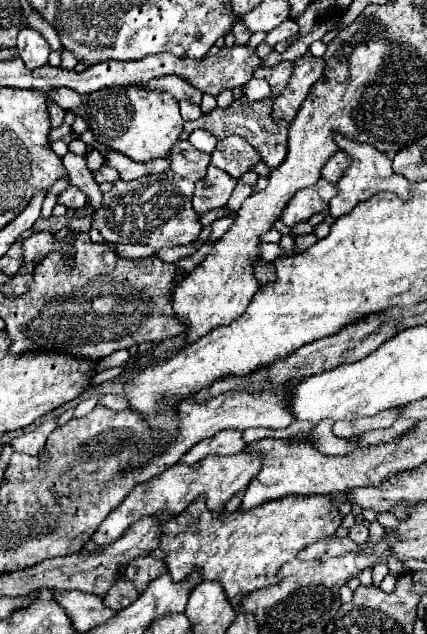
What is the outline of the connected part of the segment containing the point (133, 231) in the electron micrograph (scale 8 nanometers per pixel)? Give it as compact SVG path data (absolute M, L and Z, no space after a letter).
M178 141L172 147L168 159L170 159L168 177L140 177L128 183L116 181L112 183L112 189L102 195L102 207L94 211L92 227L102 233L106 243L116 243L116 245L118 243L132 243L132 245L142 243L154 249L162 249L162 247L174 247L174 245L188 245L198 239L202 231L202 223L200 223L200 215L192 209L192 195L194 195L196 181L200 181L206 173L210 155L194 149L190 141Z

